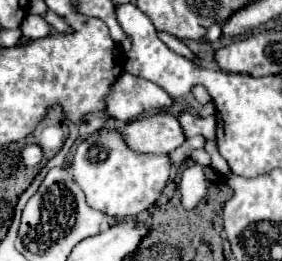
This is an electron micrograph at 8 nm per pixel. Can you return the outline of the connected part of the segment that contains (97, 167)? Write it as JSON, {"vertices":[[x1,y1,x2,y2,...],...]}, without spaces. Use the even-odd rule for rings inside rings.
{"vertices":[[117,131,93,135,85,141,73,155,71,171,91,209,111,217,135,217,155,205,169,179,171,163,167,155,137,155,125,145],[85,141,89,141,89,145,85,145]]}

